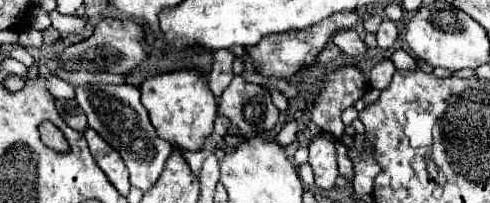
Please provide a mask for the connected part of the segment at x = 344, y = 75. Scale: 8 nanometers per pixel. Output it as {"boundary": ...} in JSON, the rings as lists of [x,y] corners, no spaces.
{"boundary":[[[349,65],[349,67],[339,67],[335,73],[331,73],[315,99],[313,109],[309,111],[311,121],[323,129],[333,133],[335,137],[341,139],[345,125],[341,121],[341,113],[347,107],[353,107],[357,99],[367,91],[367,79],[363,73]]]}

